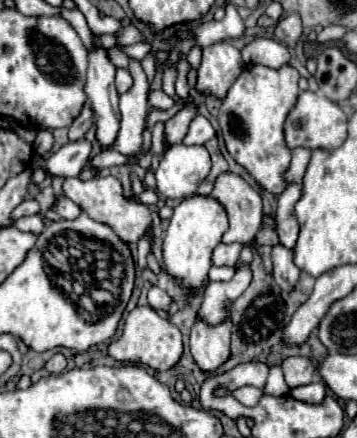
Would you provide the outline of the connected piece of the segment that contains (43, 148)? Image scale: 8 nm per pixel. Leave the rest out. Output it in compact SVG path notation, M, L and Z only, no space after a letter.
M38 130L36 140L34 140L34 148L38 148L40 154L46 154L48 150L52 150L52 146L54 146L52 130Z

